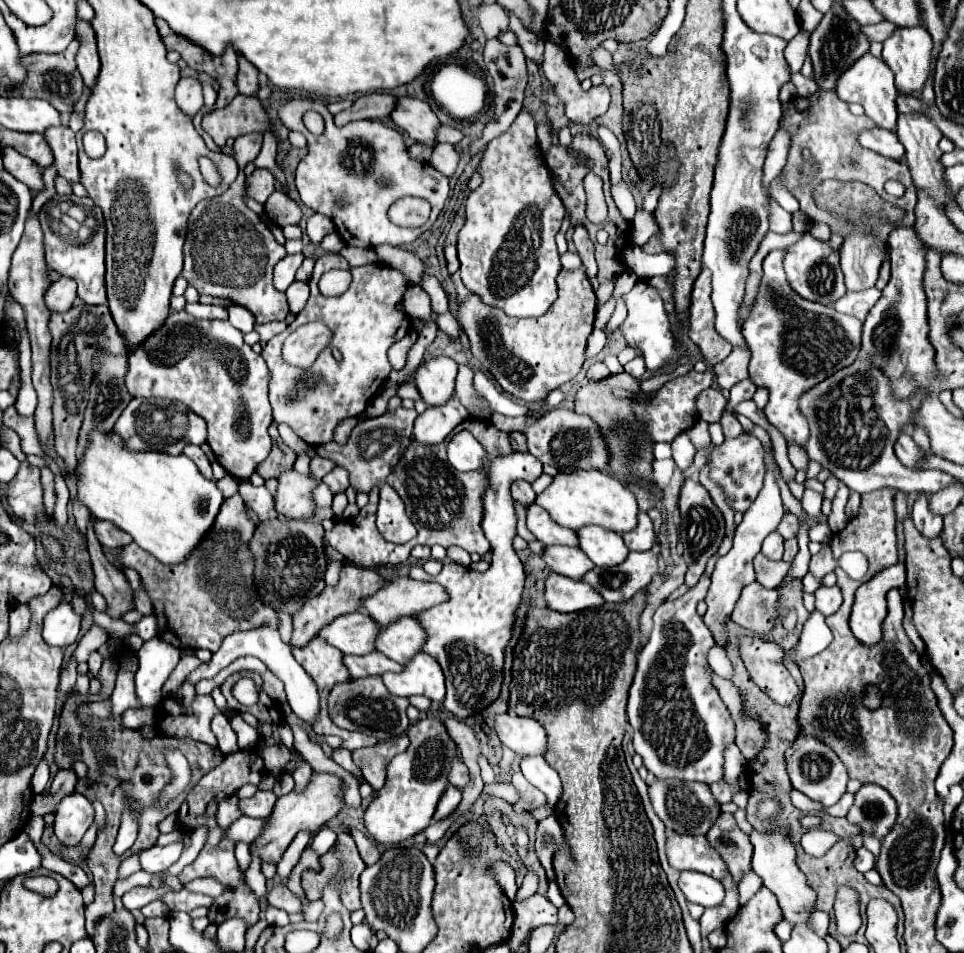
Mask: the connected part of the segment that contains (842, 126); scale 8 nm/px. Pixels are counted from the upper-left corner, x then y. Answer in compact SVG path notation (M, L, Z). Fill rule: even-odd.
M817 90L815 94L807 96L807 98L795 98L793 102L787 104L787 118L785 118L785 128L791 134L791 150L789 150L789 160L785 166L785 184L787 188L791 188L791 192L795 194L795 198L801 204L801 212L811 220L811 222L825 222L831 226L831 232L839 232L843 238L850 232L849 224L841 224L837 222L835 214L829 214L825 210L819 210L811 198L811 184L805 186L797 180L797 172L803 164L803 156L801 156L801 148L809 148L811 150L811 160L817 166L817 170L821 172L821 180L827 178L835 178L839 182L863 182L869 184L881 198L885 198L887 202L893 202L897 206L901 206L907 216L905 220L901 220L903 226L913 226L915 224L915 204L917 204L917 190L913 186L911 174L909 174L909 166L905 162L895 162L891 158L885 158L873 150L865 150L859 142L857 136L863 130L869 128L877 128L877 124L867 118L867 116L853 116L847 108L847 102L843 102L841 98L837 98L837 94L833 90ZM887 180L899 180L905 186L905 194L901 198L889 196L883 188L883 184Z

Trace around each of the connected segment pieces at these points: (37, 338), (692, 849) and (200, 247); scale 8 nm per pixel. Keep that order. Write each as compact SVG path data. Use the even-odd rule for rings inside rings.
M31 214L25 222L25 232L23 238L17 246L17 250L13 252L11 258L11 268L9 268L9 294L23 306L25 310L25 324L27 324L27 332L31 338L31 350L33 350L33 386L39 394L39 404L35 410L35 426L37 426L37 434L39 440L45 442L53 430L53 414L51 414L51 404L53 404L53 390L49 384L49 348L51 348L51 334L49 334L49 316L51 312L45 306L45 292L51 286L49 278L47 278L47 264L45 264L45 256L43 256L43 232L39 226L39 218L35 214Z
M675 832L667 834L667 858L669 864L683 872L703 872L717 880L723 880L729 870L717 850L711 850L705 836L679 836Z
M245 134L235 138L235 160L239 164L239 176L227 192L211 200L199 202L189 216L189 232L183 246L185 268L181 276L203 296L231 298L235 304L249 308L257 322L285 320L289 314L287 296L273 286L273 266L287 256L285 248L275 242L271 230L261 218L245 204L245 166L257 158L261 150L263 134Z

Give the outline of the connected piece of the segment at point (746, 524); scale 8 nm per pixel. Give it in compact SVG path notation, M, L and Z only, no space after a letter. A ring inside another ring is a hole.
M765 454L765 464L767 464L765 486L759 492L757 500L751 504L751 508L743 514L743 522L737 526L737 532L735 532L735 538L733 538L733 548L725 556L719 558L719 562L717 562L717 566L713 570L713 576L711 576L709 594L705 598L707 612L705 612L703 620L705 620L707 628L711 630L715 642L723 650L727 650L727 622L731 620L737 598L741 596L741 590L755 580L753 558L759 554L761 542L765 540L765 536L769 536L779 526L779 522L781 522L781 518L785 514L785 508L783 508L783 502L781 502L781 496L779 496L779 486L777 486L775 476L773 476L773 458L771 458L771 454Z

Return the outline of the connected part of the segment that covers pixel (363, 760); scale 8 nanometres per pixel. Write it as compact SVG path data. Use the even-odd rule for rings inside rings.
M403 734L401 738L393 738L387 742L377 742L373 748L359 748L353 752L353 762L361 768L365 780L373 790L381 790L385 784L387 764L399 752L405 752L409 746L409 738Z

